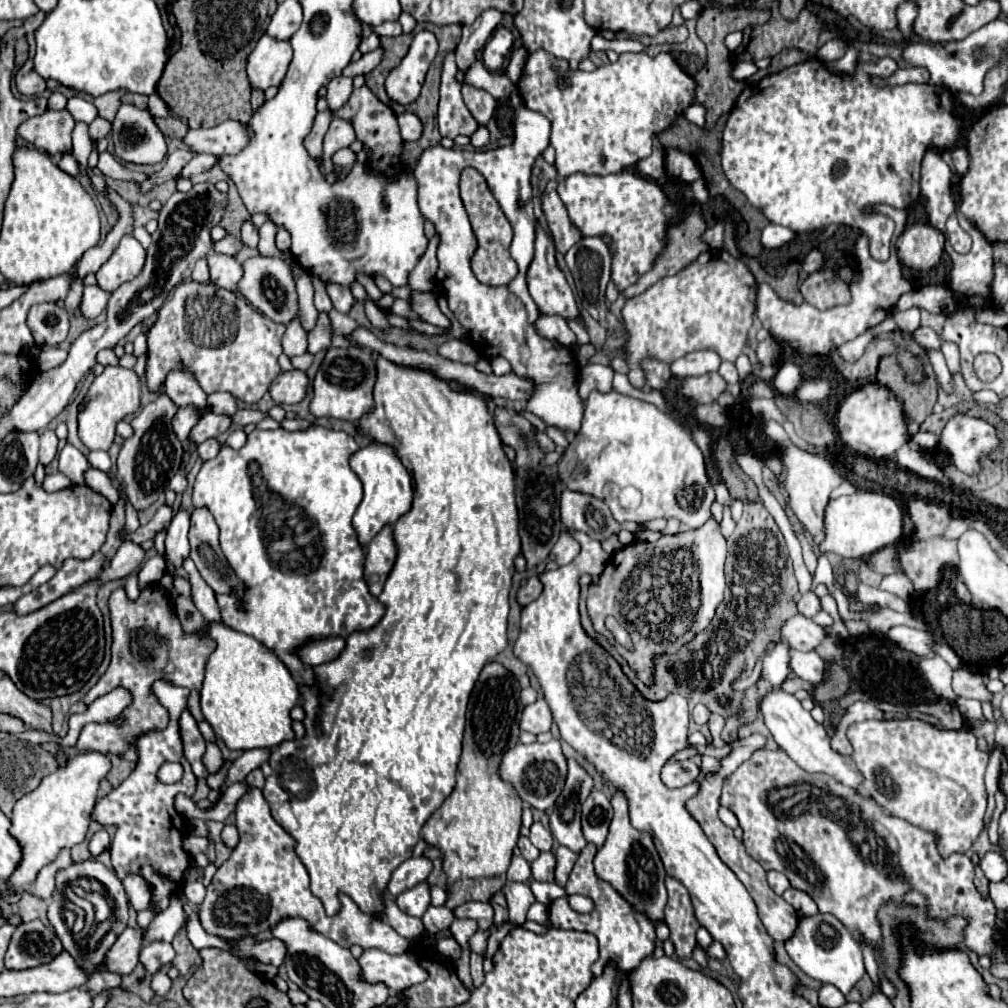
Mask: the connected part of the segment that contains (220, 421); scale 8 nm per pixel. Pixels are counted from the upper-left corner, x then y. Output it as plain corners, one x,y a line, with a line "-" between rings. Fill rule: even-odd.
206,412
200,422
194,426
194,430
190,432
190,440
194,440
196,444
208,440
208,438
216,438
218,434
226,432
232,424
232,418
226,414
214,414
214,412

